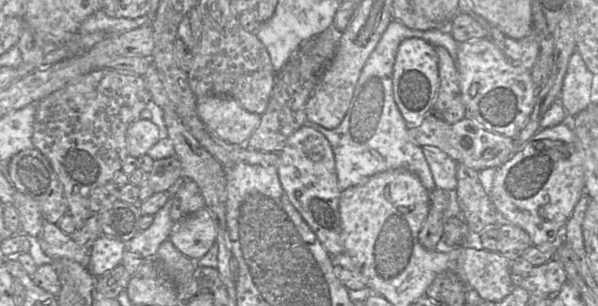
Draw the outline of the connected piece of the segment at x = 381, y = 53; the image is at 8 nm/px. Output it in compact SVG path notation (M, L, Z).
M392 19L361 71L342 122L333 129L327 129L309 120L306 123L321 132L329 141L341 191L359 185L378 173L399 168L414 173L428 191L435 187L444 190L455 190L457 187L458 163L439 148L423 146L422 150L435 184L433 183L421 153L416 151L417 144L410 138L407 123L394 100L393 67L400 43L408 38L419 38L433 46L442 46L448 50L454 61L457 58L459 43L447 29L410 29L399 20Z

